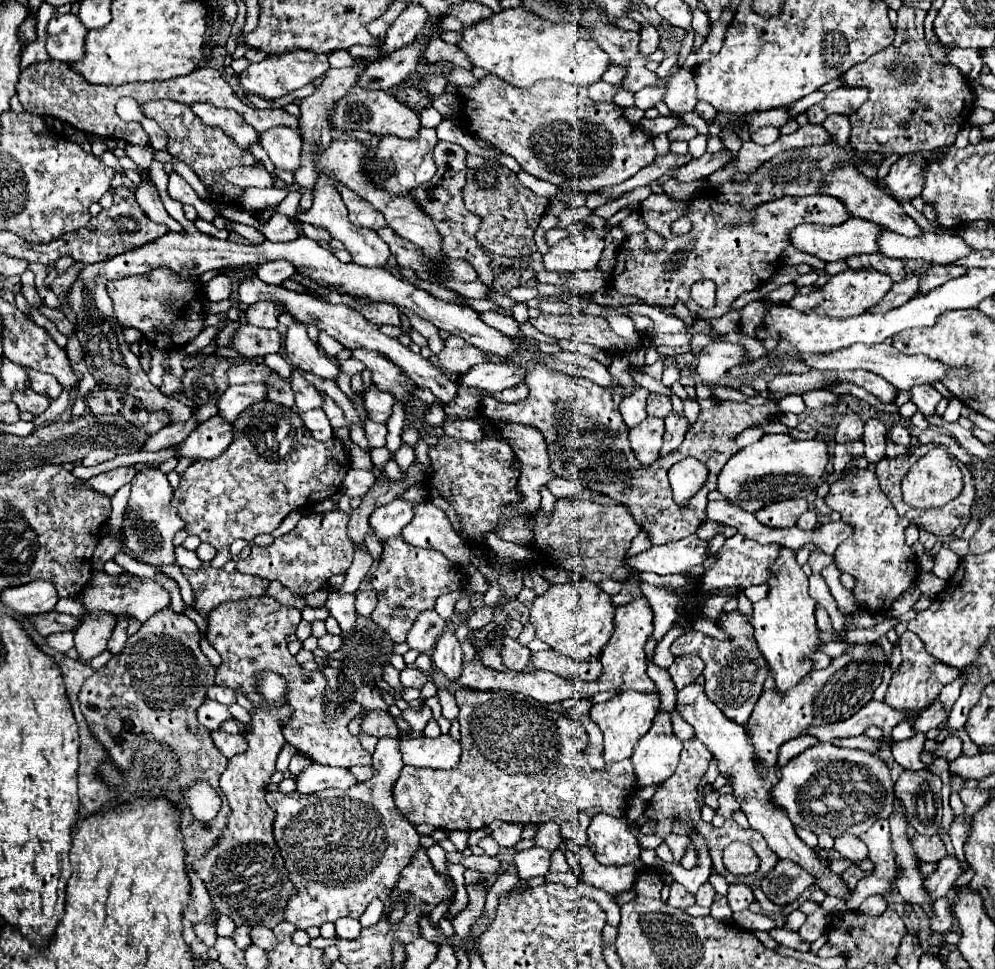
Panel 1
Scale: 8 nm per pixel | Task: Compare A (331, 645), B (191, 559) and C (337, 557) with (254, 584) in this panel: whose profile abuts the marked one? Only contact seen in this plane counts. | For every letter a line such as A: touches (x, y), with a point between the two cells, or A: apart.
A: apart
B: touches (191, 568)
C: touches (253, 574)

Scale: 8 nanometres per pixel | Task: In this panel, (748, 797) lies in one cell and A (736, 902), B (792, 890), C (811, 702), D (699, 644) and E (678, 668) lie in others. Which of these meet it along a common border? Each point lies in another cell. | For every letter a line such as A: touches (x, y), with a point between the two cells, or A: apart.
A: apart
B: touches (800, 866)
C: touches (753, 758)
D: touches (720, 709)
E: touches (686, 684)

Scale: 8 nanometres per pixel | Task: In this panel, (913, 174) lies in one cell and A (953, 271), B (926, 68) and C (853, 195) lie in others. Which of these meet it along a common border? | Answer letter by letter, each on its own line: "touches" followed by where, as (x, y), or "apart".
A: apart
B: touches (914, 152)
C: touches (884, 191)

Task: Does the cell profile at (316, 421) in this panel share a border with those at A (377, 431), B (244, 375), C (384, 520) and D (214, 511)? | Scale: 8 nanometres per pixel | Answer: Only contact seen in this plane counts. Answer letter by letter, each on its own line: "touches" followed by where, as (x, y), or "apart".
A: apart
B: apart
C: apart
D: touches (310, 431)

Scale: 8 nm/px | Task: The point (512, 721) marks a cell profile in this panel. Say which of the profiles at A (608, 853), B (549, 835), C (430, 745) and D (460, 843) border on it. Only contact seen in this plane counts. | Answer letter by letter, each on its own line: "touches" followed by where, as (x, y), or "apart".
A: touches (598, 813)
B: touches (554, 822)
C: touches (438, 768)
D: touches (460, 829)

